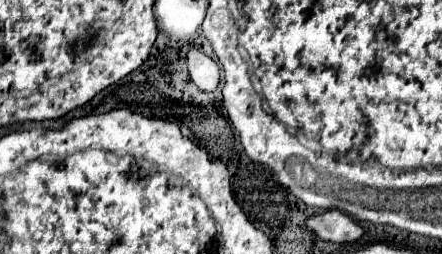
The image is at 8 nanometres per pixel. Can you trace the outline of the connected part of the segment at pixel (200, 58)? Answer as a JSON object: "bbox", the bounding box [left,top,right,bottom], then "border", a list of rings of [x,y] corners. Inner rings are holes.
{"bbox":[187,45,219,93],"border":[[[191,45],[187,51],[187,67],[193,83],[205,91],[211,93],[219,83],[219,65],[207,57],[197,45]]]}

